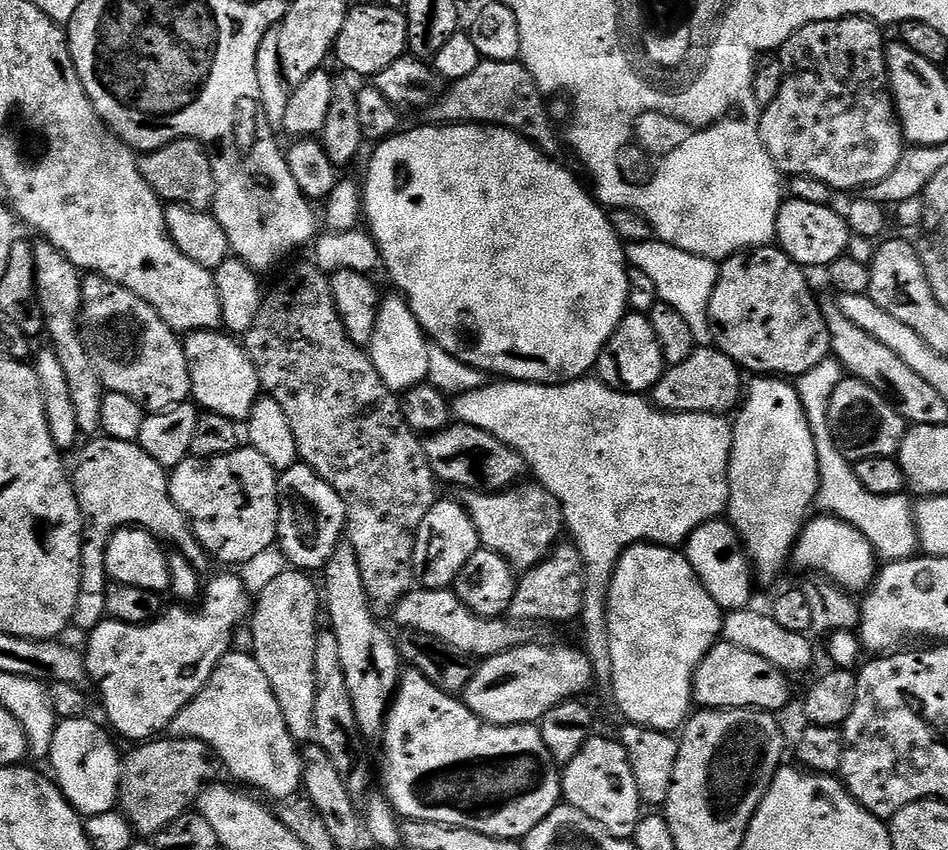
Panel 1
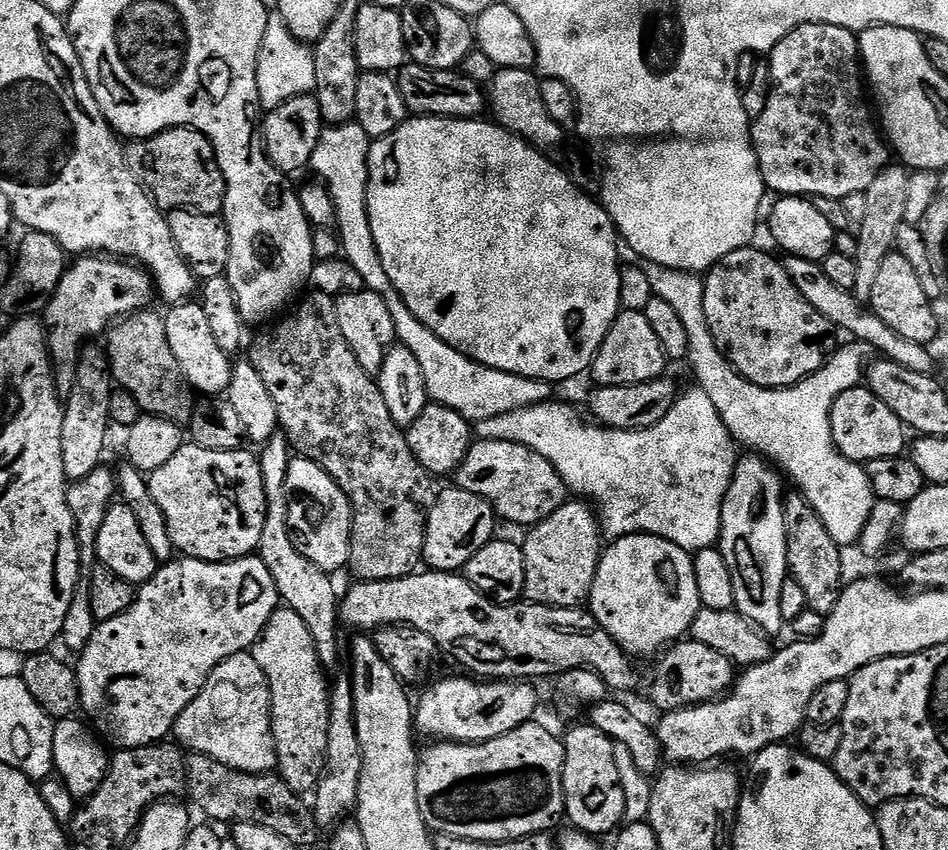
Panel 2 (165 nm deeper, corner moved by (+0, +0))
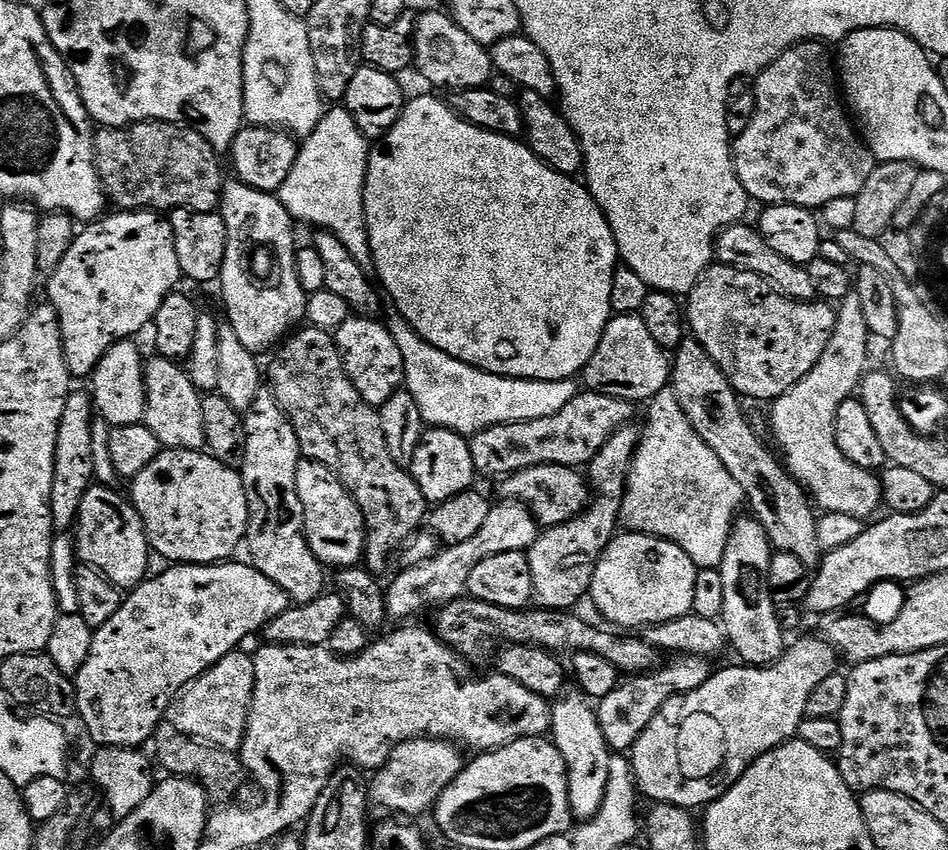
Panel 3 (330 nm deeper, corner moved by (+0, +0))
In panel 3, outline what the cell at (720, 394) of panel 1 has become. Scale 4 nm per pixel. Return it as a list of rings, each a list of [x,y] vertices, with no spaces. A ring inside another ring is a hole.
[[[587,390],[581,391],[558,414],[550,418],[523,420],[517,424],[496,424],[493,428],[483,428],[471,437],[474,466],[481,477],[503,478],[530,466],[557,464],[577,470],[583,469],[598,450],[620,428],[633,423],[637,405],[631,400],[610,398]]]

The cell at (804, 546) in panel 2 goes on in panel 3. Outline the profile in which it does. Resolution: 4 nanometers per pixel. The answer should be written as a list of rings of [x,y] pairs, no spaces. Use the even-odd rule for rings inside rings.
[[[686,338],[680,343],[680,347],[675,349],[671,365],[670,387],[678,398],[678,404],[682,406],[686,418],[694,426],[698,436],[718,454],[726,470],[730,470],[730,476],[738,482],[738,486],[742,486],[747,507],[752,507],[751,515],[766,530],[768,541],[772,543],[773,549],[776,552],[794,554],[794,558],[806,562],[808,568],[818,569],[822,561],[822,549],[818,542],[817,509],[808,493],[782,463],[781,457],[771,447],[768,449],[760,441],[759,434],[752,429],[752,424],[748,421],[743,406],[740,405],[741,397],[732,389],[732,383],[728,381],[726,374],[722,374],[718,362],[714,362],[714,358],[710,358],[710,354],[706,354],[704,347],[694,338]]]

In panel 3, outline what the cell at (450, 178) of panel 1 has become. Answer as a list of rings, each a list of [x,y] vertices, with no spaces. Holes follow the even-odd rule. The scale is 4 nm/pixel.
[[[432,96],[409,99],[396,125],[371,149],[370,174],[364,183],[364,217],[375,275],[378,280],[380,275],[379,283],[387,299],[389,296],[396,303],[395,311],[404,317],[404,321],[416,329],[422,339],[430,342],[430,346],[450,354],[450,358],[458,358],[495,376],[512,376],[516,380],[570,380],[579,377],[594,350],[598,350],[598,342],[614,315],[610,286],[618,267],[618,253],[608,219],[587,187],[581,181],[579,184],[579,179],[554,171],[546,161],[539,160],[532,153],[523,139],[474,126],[456,115],[445,101],[444,104]]]

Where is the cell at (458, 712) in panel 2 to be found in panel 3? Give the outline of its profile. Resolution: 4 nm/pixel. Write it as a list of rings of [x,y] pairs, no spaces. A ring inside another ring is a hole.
[[[421,738],[407,740],[392,751],[382,767],[375,769],[376,776],[367,785],[368,798],[373,805],[385,808],[385,813],[400,818],[416,818],[431,809],[436,800],[454,778],[464,769],[466,756],[453,741],[447,738]]]

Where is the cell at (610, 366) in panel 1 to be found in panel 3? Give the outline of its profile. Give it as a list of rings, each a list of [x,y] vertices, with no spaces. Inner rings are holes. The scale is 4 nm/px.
[[[637,314],[613,315],[598,342],[598,350],[590,358],[582,373],[583,387],[590,392],[606,394],[610,398],[622,398],[633,402],[651,402],[663,388],[669,387],[672,374],[669,353],[658,342]]]

